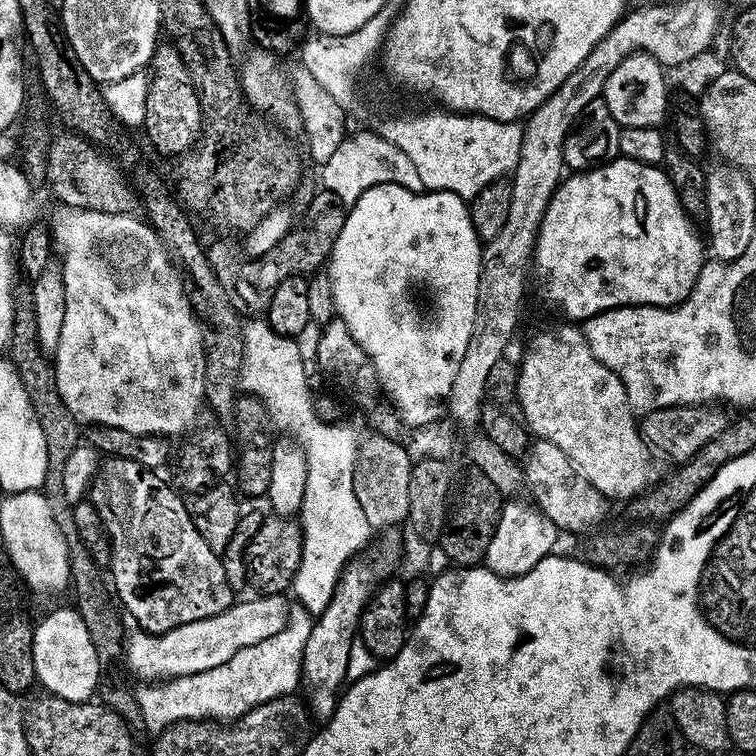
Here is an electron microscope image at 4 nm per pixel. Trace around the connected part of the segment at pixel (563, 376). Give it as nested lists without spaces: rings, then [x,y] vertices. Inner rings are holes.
[[[560,322],[557,328],[544,328],[532,336],[524,361],[519,361],[518,408],[524,411],[522,420],[533,437],[549,440],[570,458],[572,465],[579,470],[605,498],[617,496],[620,502],[627,502],[640,495],[653,483],[657,475],[652,465],[652,452],[638,423],[634,405],[628,399],[628,392],[620,376],[609,370],[590,350],[588,339],[575,323]]]

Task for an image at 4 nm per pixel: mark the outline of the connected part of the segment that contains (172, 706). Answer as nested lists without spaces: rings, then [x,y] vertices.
[[[293,607],[281,632],[257,645],[238,650],[222,665],[142,687],[144,689],[139,689],[136,697],[140,707],[139,719],[153,734],[159,734],[182,720],[234,721],[260,703],[295,693],[301,687],[302,654],[313,623],[313,617],[305,608]]]

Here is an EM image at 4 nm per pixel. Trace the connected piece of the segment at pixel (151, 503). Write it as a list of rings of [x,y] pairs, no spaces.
[[[111,457],[105,459],[99,471],[97,473],[96,484],[104,488],[104,493],[101,494],[98,502],[101,513],[103,527],[110,541],[110,563],[108,565],[108,572],[112,574],[112,582],[116,590],[116,594],[124,606],[125,610],[132,616],[135,624],[141,631],[146,631],[152,634],[166,633],[174,627],[184,625],[184,623],[194,622],[198,619],[202,619],[206,614],[222,612],[230,607],[235,601],[235,593],[229,583],[226,582],[224,562],[221,555],[212,552],[212,549],[208,546],[208,543],[202,538],[200,532],[196,530],[192,516],[187,509],[185,501],[176,497],[174,492],[175,487],[169,482],[169,484],[162,478],[155,469],[150,469],[144,465],[140,465],[138,462],[126,458]]]

